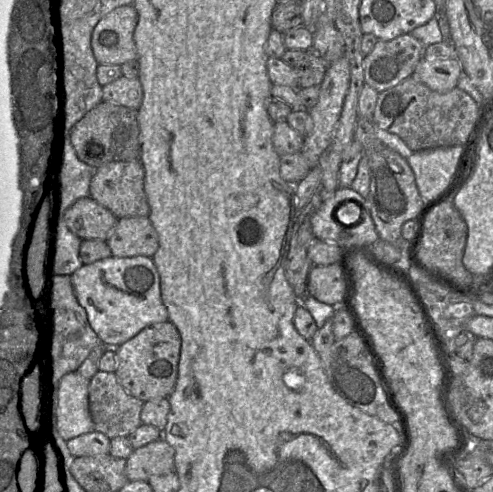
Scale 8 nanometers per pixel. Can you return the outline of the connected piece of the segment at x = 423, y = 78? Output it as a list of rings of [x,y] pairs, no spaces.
[[[457,57],[428,60],[422,58],[411,76],[433,91],[445,93],[457,86],[462,71]]]

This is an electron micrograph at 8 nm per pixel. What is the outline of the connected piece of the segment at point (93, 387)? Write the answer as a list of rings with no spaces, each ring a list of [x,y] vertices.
[[[98,371],[89,383],[89,409],[94,430],[104,433],[110,439],[128,437],[142,423],[141,410],[144,402],[129,394],[119,382],[115,372]]]

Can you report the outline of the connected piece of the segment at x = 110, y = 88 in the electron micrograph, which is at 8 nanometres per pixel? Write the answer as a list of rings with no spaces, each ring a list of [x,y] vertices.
[[[122,75],[103,86],[103,100],[138,110],[143,101],[143,87],[139,78]]]

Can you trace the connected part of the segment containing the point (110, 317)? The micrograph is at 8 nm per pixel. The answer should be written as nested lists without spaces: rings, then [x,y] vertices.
[[[110,256],[83,264],[71,275],[71,281],[91,327],[107,347],[118,347],[144,328],[168,321],[168,312],[161,298],[160,277],[150,257]]]

